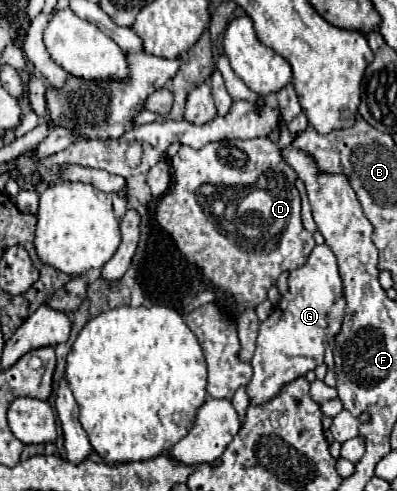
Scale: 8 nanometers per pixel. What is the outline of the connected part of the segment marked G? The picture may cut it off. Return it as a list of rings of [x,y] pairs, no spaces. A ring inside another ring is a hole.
[[[325,244],[315,246],[305,266],[289,272],[289,292],[283,294],[277,304],[277,316],[269,316],[261,322],[255,356],[251,360],[253,378],[247,384],[251,404],[261,404],[273,398],[283,384],[315,370],[315,366],[323,362],[327,342],[341,330],[343,312],[345,298],[335,256]]]

